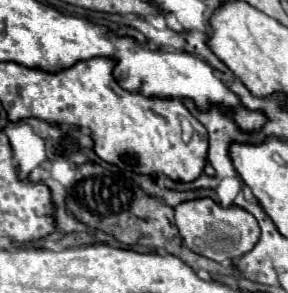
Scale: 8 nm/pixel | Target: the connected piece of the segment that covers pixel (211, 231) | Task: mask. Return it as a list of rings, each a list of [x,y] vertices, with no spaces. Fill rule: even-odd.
[[[196,199],[180,203],[176,207],[176,225],[188,249],[218,263],[242,257],[256,245],[256,239],[260,239],[260,227],[256,219],[248,215],[248,211],[240,211],[240,207],[222,209],[212,199]],[[198,241],[204,243],[204,249],[198,247]]]

